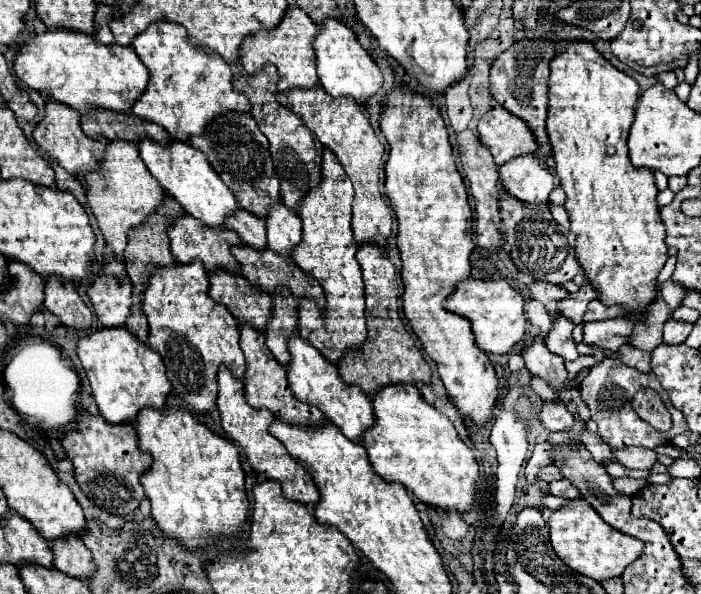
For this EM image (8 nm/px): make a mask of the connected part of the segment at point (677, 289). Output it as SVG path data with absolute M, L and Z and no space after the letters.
M666 280L660 288L660 296L664 298L664 302L670 306L670 310L680 306L680 296L684 296L684 288L674 284L672 280Z

